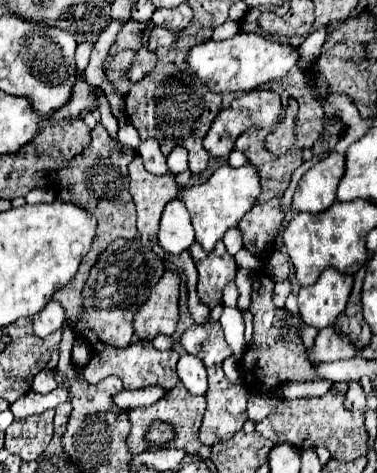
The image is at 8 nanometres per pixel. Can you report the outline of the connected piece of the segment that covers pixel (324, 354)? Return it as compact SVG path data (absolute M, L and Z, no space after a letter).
M324 328L318 332L314 346L308 350L310 362L334 362L334 360L348 360L356 354L352 342L338 334L332 328Z

